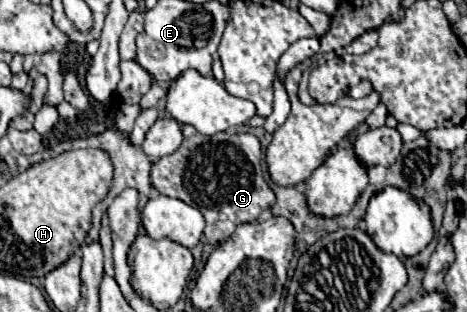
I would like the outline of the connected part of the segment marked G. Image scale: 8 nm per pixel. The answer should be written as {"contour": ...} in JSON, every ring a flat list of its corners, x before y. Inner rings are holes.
{"contour":[[191,125,181,127,183,143,171,155,157,159,151,167,151,185,167,197,177,197,187,205,199,209,205,217,205,239,217,247,227,241,237,225,253,223,263,211,267,211,275,193,263,179,261,171,261,145,255,135,249,133,217,133,205,137,197,133],[195,145,197,145,197,171,189,171,195,161]]}

